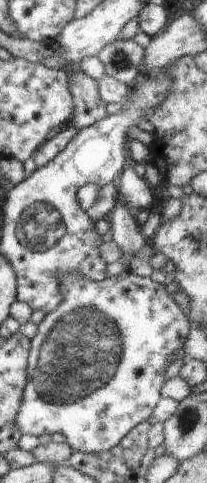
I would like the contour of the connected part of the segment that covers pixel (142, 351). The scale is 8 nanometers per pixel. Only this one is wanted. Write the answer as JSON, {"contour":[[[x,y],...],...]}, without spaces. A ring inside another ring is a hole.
{"contour":[[[57,270],[57,282],[59,288],[64,289],[62,292],[63,300],[59,302],[59,306],[46,314],[43,320],[37,326],[37,332],[30,340],[30,352],[28,356],[27,366],[27,384],[23,391],[23,400],[17,412],[17,428],[21,435],[33,434],[33,436],[41,436],[41,434],[63,434],[67,438],[66,443],[74,450],[81,452],[105,452],[114,446],[117,446],[126,434],[131,432],[140,422],[146,421],[157,403],[162,398],[160,394],[161,388],[165,384],[165,370],[169,366],[171,356],[181,350],[185,346],[187,336],[189,336],[191,323],[185,316],[183,310],[175,303],[174,297],[165,291],[165,286],[151,279],[151,277],[141,277],[130,272],[123,271],[119,275],[106,277],[101,281],[89,280],[89,278],[79,278],[73,270]]]}

